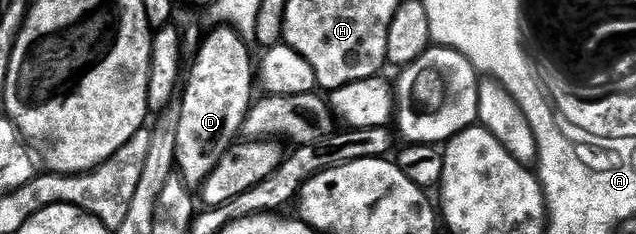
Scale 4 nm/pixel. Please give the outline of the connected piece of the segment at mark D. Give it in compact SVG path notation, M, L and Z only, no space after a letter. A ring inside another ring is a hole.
M210 28L204 34L199 48L196 50L197 58L193 66L188 66L187 80L183 85L183 92L179 97L181 118L179 119L179 131L177 132L177 146L175 147L175 169L182 181L189 187L200 187L205 180L215 171L219 159L238 140L241 133L241 125L245 122L245 116L249 113L249 106L255 100L255 57L249 54L250 46L240 38L239 34L230 28Z

